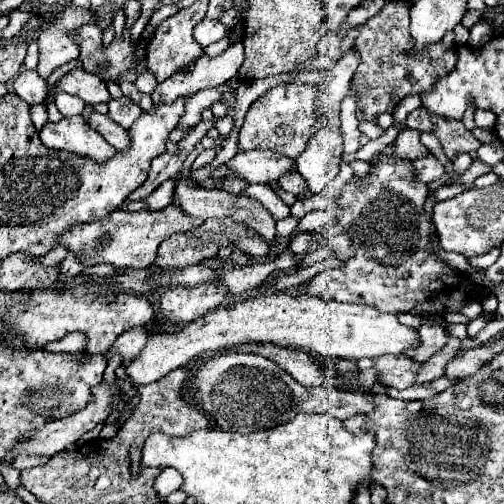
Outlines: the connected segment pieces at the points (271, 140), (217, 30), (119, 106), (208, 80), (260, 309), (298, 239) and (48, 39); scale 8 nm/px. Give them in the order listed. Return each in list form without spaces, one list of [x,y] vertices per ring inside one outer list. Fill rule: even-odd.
[[[302,82],[278,84],[276,88],[268,90],[250,106],[240,130],[238,148],[274,150],[288,158],[298,158],[306,150],[308,140],[314,136],[314,124],[318,120],[318,114],[316,114],[318,91],[314,84],[302,84]]]
[[[204,18],[204,20],[194,28],[194,38],[196,38],[196,42],[198,42],[202,48],[206,48],[206,46],[212,44],[212,42],[222,40],[226,34],[228,34],[228,28],[226,28],[224,24],[220,24],[220,20],[208,20],[208,18]]]
[[[120,98],[120,100],[110,100],[108,102],[108,116],[112,116],[112,120],[116,120],[116,124],[122,124],[122,128],[130,128],[138,116],[142,114],[142,108],[138,104],[134,104],[130,98]]]
[[[240,42],[230,44],[226,52],[222,52],[218,58],[202,56],[194,64],[194,68],[188,68],[188,72],[178,72],[176,76],[170,76],[168,80],[160,82],[156,90],[150,94],[154,104],[170,104],[172,100],[178,100],[180,96],[196,94],[204,88],[216,88],[234,78],[244,62],[244,48]]]
[[[262,294],[228,308],[206,312],[200,320],[186,324],[178,332],[154,332],[146,348],[126,364],[126,380],[130,386],[144,386],[160,380],[180,366],[188,366],[202,352],[230,348],[246,342],[272,342],[278,346],[308,348],[328,358],[378,358],[386,354],[404,354],[420,346],[418,330],[406,326],[396,314],[378,312],[366,304],[344,304],[336,300],[322,300],[308,294]]]
[[[298,232],[298,234],[292,236],[292,240],[290,240],[288,246],[290,246],[290,250],[294,254],[308,254],[308,250],[314,246],[314,242],[316,242],[316,236],[314,234]]]
[[[68,6],[60,14],[56,14],[56,18],[52,18],[44,30],[40,30],[38,74],[42,78],[48,78],[58,66],[78,58],[80,46],[72,34],[86,24],[98,24],[96,12],[78,6]]]

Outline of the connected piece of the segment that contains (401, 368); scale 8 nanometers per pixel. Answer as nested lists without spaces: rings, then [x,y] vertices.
[[[394,356],[394,360],[374,360],[374,370],[378,374],[378,380],[384,386],[392,386],[398,390],[412,386],[420,368],[422,364],[410,360],[408,356]]]

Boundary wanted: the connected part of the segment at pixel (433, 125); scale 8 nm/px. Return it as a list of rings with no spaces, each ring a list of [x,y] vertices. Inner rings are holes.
[[[416,108],[414,112],[410,112],[406,126],[434,134],[450,160],[454,160],[460,152],[476,152],[480,148],[480,142],[472,136],[472,132],[464,128],[460,120],[448,120],[428,114],[426,108]]]

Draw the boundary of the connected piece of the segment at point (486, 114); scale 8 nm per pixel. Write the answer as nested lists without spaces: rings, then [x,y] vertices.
[[[476,110],[474,120],[476,120],[476,126],[478,126],[478,128],[488,128],[488,130],[492,130],[494,124],[496,124],[496,114],[490,112],[490,110]]]

